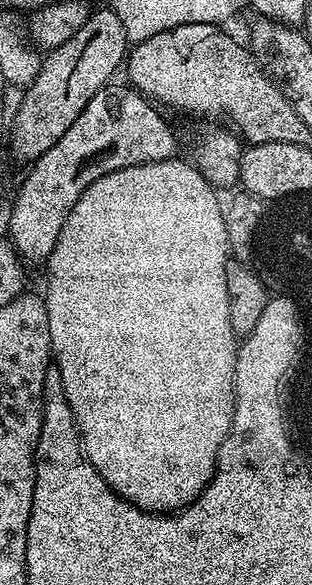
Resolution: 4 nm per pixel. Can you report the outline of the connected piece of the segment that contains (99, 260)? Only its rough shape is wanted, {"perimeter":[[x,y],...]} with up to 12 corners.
{"perimeter":[[187,160],[101,176],[47,258],[87,463],[153,514],[233,424]]}

